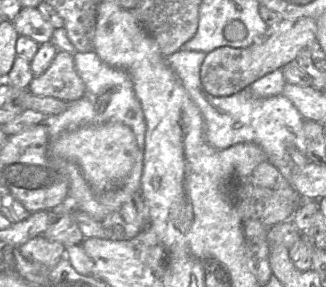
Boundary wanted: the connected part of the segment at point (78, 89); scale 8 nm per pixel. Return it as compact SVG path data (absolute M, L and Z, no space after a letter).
M60 50L46 71L33 77L27 89L36 96L53 97L65 102L78 100L86 94L73 54Z

